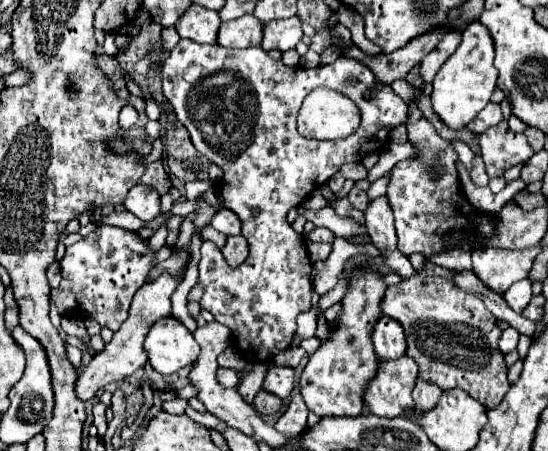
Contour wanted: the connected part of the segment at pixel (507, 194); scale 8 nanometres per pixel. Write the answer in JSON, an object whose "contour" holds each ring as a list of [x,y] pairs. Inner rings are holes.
{"contour":[[[459,163],[459,175],[461,175],[461,185],[463,185],[463,191],[465,191],[467,199],[469,199],[469,203],[471,203],[475,209],[485,211],[485,213],[497,213],[507,201],[513,199],[513,195],[515,195],[517,191],[521,191],[521,189],[527,185],[527,183],[519,177],[519,179],[515,179],[515,181],[509,181],[509,183],[505,185],[505,189],[495,195],[489,187],[477,187],[477,185],[471,181],[469,173],[461,167],[461,163]]]}

